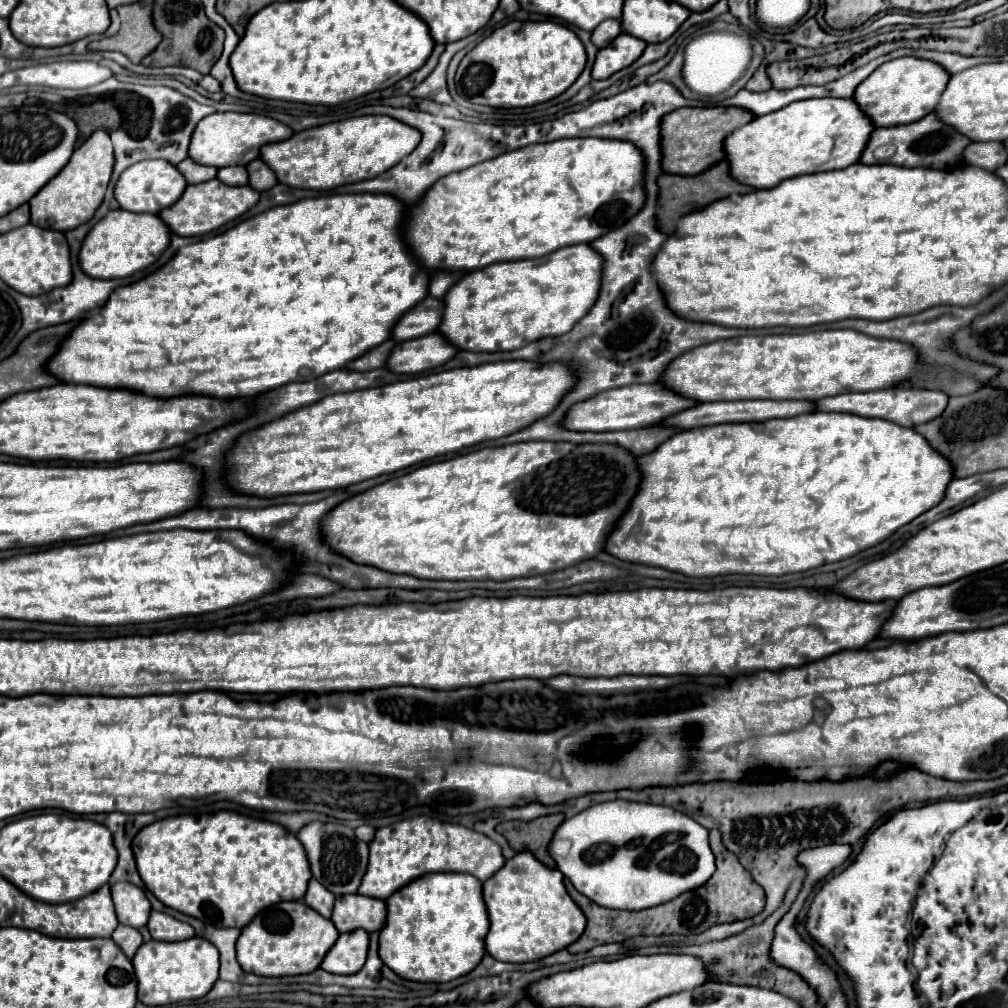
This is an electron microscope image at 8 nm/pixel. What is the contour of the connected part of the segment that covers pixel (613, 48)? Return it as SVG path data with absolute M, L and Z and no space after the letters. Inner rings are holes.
M622 32L612 44L598 50L598 56L596 56L596 62L592 68L592 78L594 80L610 78L614 72L618 72L618 70L630 66L634 60L638 60L642 56L644 48L646 48L646 42Z

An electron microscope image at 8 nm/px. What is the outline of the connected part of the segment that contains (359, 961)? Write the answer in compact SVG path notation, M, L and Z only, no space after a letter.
M364 930L340 934L336 944L326 954L322 968L330 974L354 974L362 970L366 954L368 954L368 934Z

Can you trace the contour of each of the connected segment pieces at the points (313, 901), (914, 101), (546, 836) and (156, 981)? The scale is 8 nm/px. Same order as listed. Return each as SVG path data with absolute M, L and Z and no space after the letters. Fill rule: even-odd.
M310 880L308 884L308 890L306 890L306 896L304 896L304 902L308 906L312 906L312 910L316 910L318 914L322 914L324 918L330 918L332 914L332 908L334 908L334 894L330 890L326 890L318 880Z
M896 58L880 68L876 68L854 92L852 98L860 106L860 110L870 118L874 128L888 128L888 126L900 126L908 122L916 122L930 114L944 92L948 84L948 72L930 62L930 60L920 60L920 58Z
M550 814L526 824L508 824L510 828L504 830L504 834L510 832L510 842L516 850L528 850L542 864L556 868L556 862L548 854L548 842L556 832L556 828L562 824L562 820L564 820L564 814Z
M198 936L180 942L148 940L140 946L132 964L138 980L138 1000L148 1006L202 998L218 980L218 950Z

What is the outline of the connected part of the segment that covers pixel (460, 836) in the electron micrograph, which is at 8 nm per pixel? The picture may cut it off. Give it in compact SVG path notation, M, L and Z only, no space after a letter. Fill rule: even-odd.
M414 816L376 830L370 842L370 862L362 878L360 894L386 900L408 882L430 872L466 872L486 882L504 866L502 850L488 836L458 824L446 824L428 816Z

